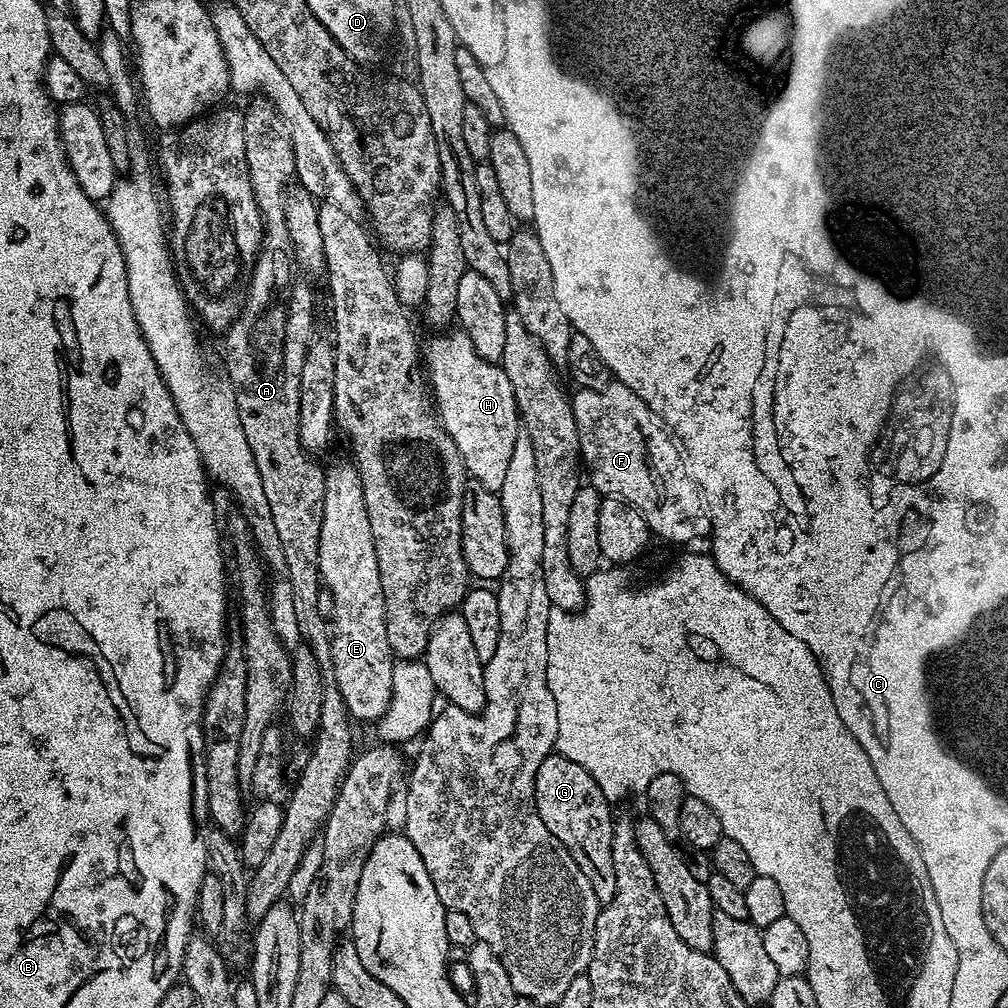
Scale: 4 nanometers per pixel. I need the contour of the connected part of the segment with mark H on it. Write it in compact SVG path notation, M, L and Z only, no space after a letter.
M459 330L433 338L428 346L428 372L432 378L430 390L434 395L434 411L440 417L440 425L446 430L446 434L454 438L454 446L458 446L458 454L462 454L462 462L469 477L482 482L482 486L490 491L499 493L506 478L510 454L514 451L514 442L522 430L520 411L516 408L510 378L506 378L499 363L482 359L478 350L474 350L470 338L466 338L466 334Z

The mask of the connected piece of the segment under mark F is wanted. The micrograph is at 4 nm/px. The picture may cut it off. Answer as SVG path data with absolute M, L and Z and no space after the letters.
M613 382L602 386L602 390L586 390L576 388L571 393L572 413L578 426L578 442L580 455L586 476L590 479L591 487L600 491L601 497L613 496L638 510L642 518L646 518L648 529L653 537L661 536L672 544L688 544L691 540L700 540L712 531L712 523L704 500L700 497L700 489L690 475L689 465L682 455L675 439L667 428L652 413L650 406L634 394L627 386Z

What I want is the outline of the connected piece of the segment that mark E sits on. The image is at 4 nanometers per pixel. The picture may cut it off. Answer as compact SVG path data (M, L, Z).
M355 464L327 465L324 473L324 501L322 502L322 530L318 542L318 566L323 587L332 595L330 627L332 630L332 661L336 675L336 689L348 707L349 717L355 721L376 722L391 700L391 678L394 657L390 642L386 642L386 606L382 598L382 578L378 578L378 554L374 554L374 534L370 534L370 518L362 498L362 480Z

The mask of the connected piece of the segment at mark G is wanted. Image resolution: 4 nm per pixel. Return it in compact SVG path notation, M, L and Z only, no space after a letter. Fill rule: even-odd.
M553 754L542 758L542 766L538 766L538 774L534 778L534 798L538 814L542 822L546 822L546 830L550 830L550 834L554 834L554 838L570 850L570 858L574 858L574 862L578 862L578 870L586 874L601 905L608 904L616 893L612 849L614 811L598 782L594 782L594 778L590 778L578 762L570 762L570 758Z

